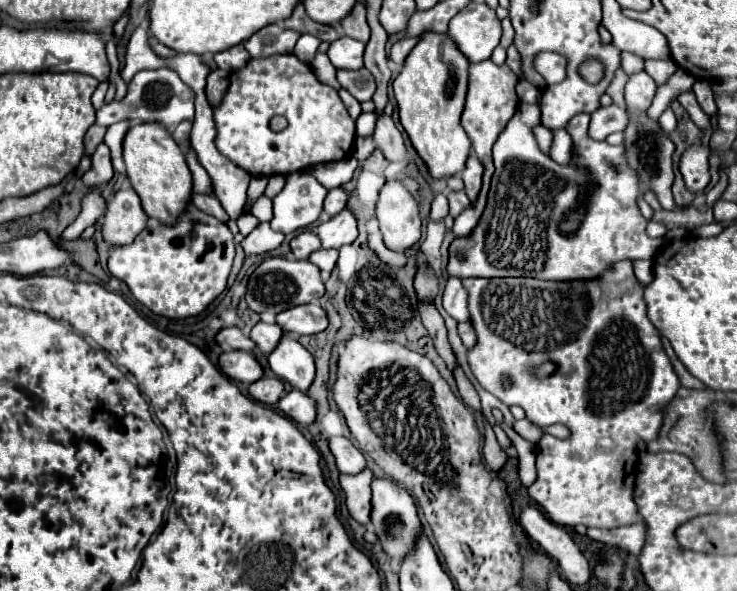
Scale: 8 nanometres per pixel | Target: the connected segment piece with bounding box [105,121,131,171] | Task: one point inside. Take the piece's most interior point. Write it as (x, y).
(116, 133)

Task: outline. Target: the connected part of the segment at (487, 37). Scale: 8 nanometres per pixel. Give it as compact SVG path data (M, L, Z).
M471 1L451 19L447 35L471 63L481 63L489 59L499 45L501 21L483 1Z

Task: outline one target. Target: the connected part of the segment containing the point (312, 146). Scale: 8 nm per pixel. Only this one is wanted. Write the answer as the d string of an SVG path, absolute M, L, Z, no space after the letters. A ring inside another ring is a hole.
M273 55L267 59L251 59L243 69L229 75L229 89L219 107L213 109L217 125L217 149L229 157L239 167L247 169L251 175L275 175L275 173L295 173L309 165L339 161L349 155L355 139L355 121L349 117L339 93L317 81L311 67L299 61L295 55ZM283 115L287 127L279 133L269 129L269 119Z

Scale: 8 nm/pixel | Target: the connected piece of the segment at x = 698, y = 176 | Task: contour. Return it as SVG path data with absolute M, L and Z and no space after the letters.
M695 143L695 145L687 147L685 153L681 155L679 171L683 175L685 187L693 193L701 193L711 179L709 155L711 155L711 149L705 147L703 143Z

